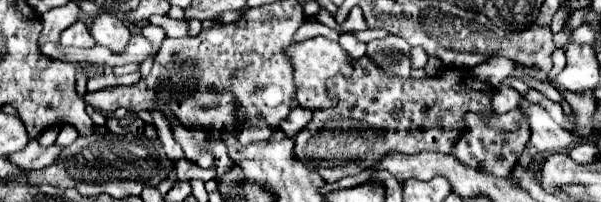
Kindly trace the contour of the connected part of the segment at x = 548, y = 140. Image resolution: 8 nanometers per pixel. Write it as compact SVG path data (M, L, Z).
M520 94L520 102L518 102L518 110L528 118L530 124L530 144L540 152L560 152L568 146L574 146L578 142L578 134L562 128L560 124L556 124L550 114L534 102L528 102L522 94Z

